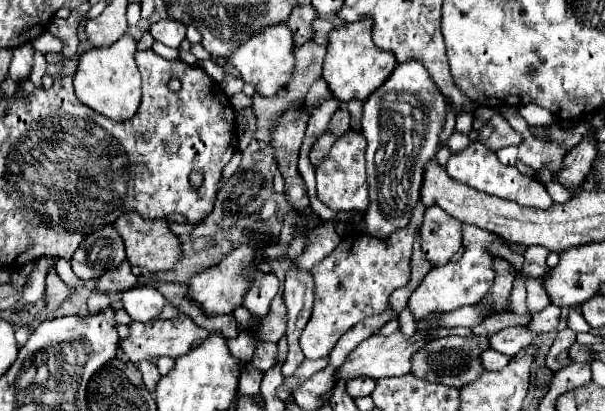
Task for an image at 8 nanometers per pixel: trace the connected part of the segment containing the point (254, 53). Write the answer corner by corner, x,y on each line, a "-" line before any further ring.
269,25
269,27
263,27
261,31
257,31
255,35
251,35
245,43
241,43
233,51
229,61
239,71
241,79
245,83
253,85
257,93
275,95
291,79
291,71
295,65
293,49
295,49
295,45
293,45
291,29
287,25

